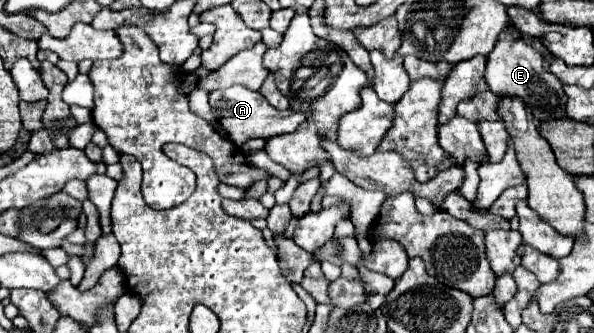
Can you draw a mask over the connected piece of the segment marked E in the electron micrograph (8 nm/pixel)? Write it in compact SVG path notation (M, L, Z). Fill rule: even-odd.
M507 32L507 36L503 36L503 40L499 40L499 44L495 44L491 54L487 56L485 80L489 84L489 90L497 96L521 98L539 122L567 118L567 94L563 92L563 84L543 68L543 56L537 50L511 32Z

